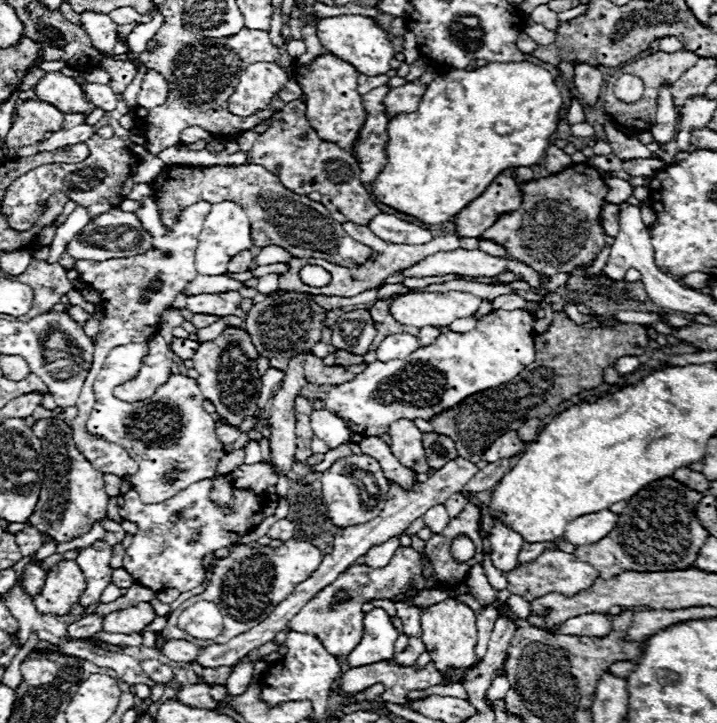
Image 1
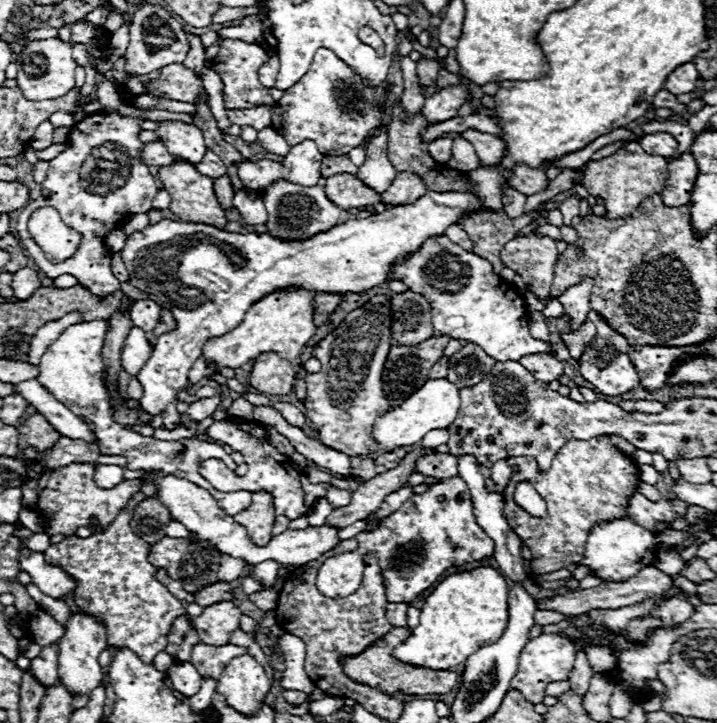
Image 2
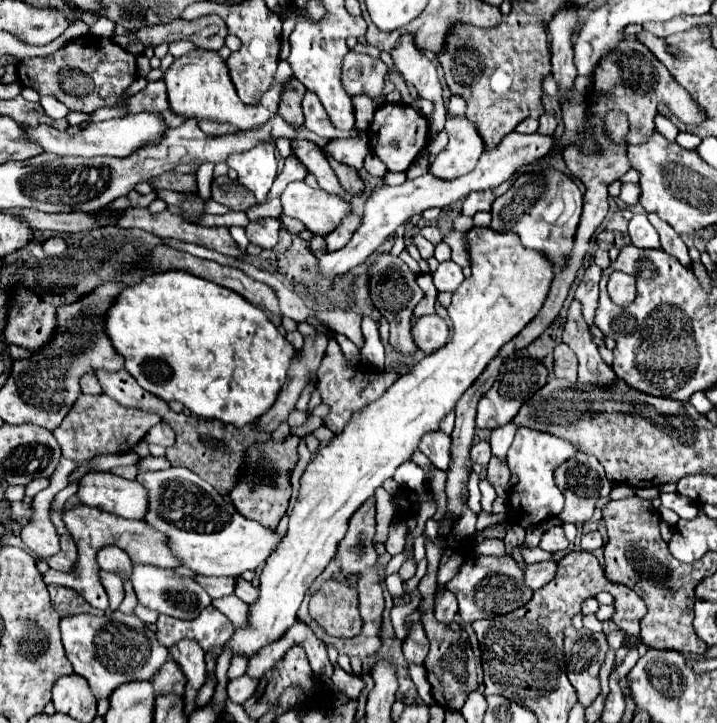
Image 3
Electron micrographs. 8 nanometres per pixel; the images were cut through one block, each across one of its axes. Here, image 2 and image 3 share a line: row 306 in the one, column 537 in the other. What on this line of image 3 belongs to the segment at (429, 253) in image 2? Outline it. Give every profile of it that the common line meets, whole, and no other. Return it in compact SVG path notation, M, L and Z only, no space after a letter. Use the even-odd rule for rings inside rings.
M518 428L506 458L510 472L518 474L520 478L520 482L508 494L508 520L526 516L530 524L540 524L548 518L558 516L564 507L564 496L554 482L554 468L566 462L566 458L570 458L576 452L578 450L562 438L532 428Z

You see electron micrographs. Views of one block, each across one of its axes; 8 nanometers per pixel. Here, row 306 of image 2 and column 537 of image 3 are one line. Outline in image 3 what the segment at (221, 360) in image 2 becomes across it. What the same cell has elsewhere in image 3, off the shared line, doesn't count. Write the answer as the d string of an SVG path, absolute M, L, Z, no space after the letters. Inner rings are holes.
M472 228L470 232L466 232L466 242L472 262L472 274L458 286L458 290L452 294L452 304L448 306L448 316L452 320L452 326L456 328L454 336L440 350L414 364L410 374L400 376L382 394L382 398L358 410L358 414L350 418L342 434L334 436L330 444L322 446L310 460L300 478L300 492L290 512L288 534L280 542L278 550L272 552L260 574L260 598L254 606L250 606L250 626L236 630L226 644L234 650L234 654L246 654L250 658L264 646L278 640L294 624L306 590L310 588L312 580L330 564L336 554L338 542L346 536L350 516L374 494L378 486L382 486L384 480L394 476L394 470L402 462L410 460L412 452L418 450L418 440L426 432L440 428L440 418L444 418L456 406L458 398L464 394L466 388L472 386L472 382L482 374L482 370L498 354L498 350L506 342L510 342L542 308L542 302L546 300L550 282L554 278L554 264L544 254L522 246L516 234L498 234L490 228Z

